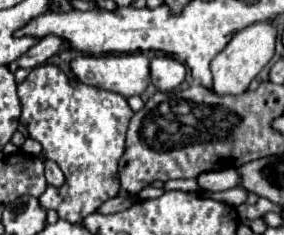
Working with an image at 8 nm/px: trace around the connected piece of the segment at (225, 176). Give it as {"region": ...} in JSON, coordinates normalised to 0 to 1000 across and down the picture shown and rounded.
{"region":[[[796,715],[796,723],[761,723],[761,732],[718,732],[690,757],[690,774],[711,809],[775,817],[775,809],[845,791],[845,749],[831,740],[824,715]]]}

